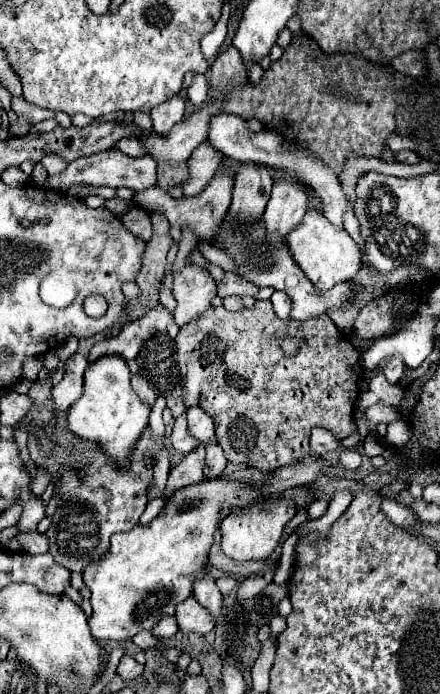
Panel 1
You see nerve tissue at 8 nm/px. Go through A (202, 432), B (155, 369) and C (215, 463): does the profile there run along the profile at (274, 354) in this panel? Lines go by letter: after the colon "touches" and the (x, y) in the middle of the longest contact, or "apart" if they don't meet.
A: touches (207, 414)
B: touches (180, 374)
C: touches (222, 449)

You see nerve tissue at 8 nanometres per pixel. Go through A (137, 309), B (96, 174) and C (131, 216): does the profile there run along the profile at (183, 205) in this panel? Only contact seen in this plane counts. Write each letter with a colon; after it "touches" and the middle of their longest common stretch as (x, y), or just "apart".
A: touches (163, 214)
B: touches (145, 188)
C: touches (140, 207)

